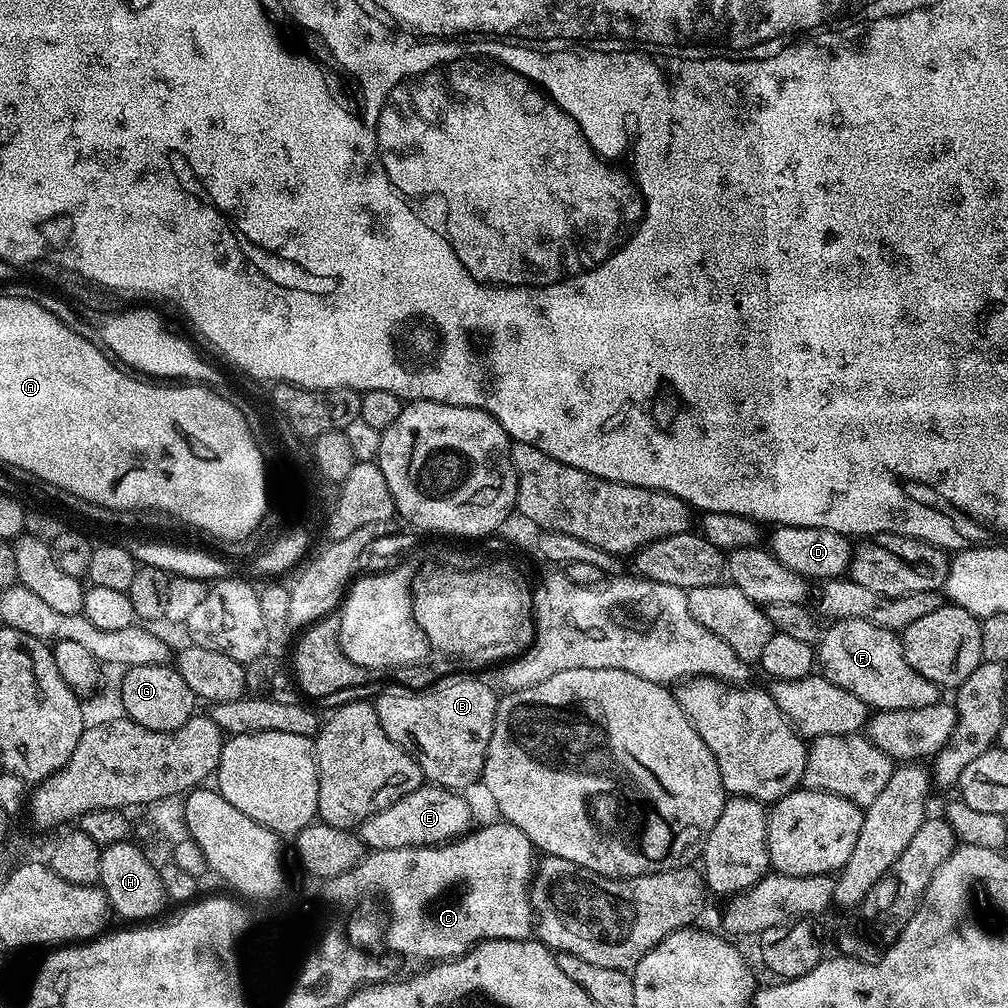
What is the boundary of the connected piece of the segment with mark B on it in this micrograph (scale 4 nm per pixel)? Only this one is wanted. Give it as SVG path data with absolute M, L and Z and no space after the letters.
M448 676L445 680L439 680L419 690L395 686L380 697L375 697L378 722L382 722L382 730L386 730L388 737L397 746L416 759L425 781L442 788L465 790L484 775L486 750L490 746L490 734L494 734L498 696L497 693L492 693L490 685L483 684L472 676Z

